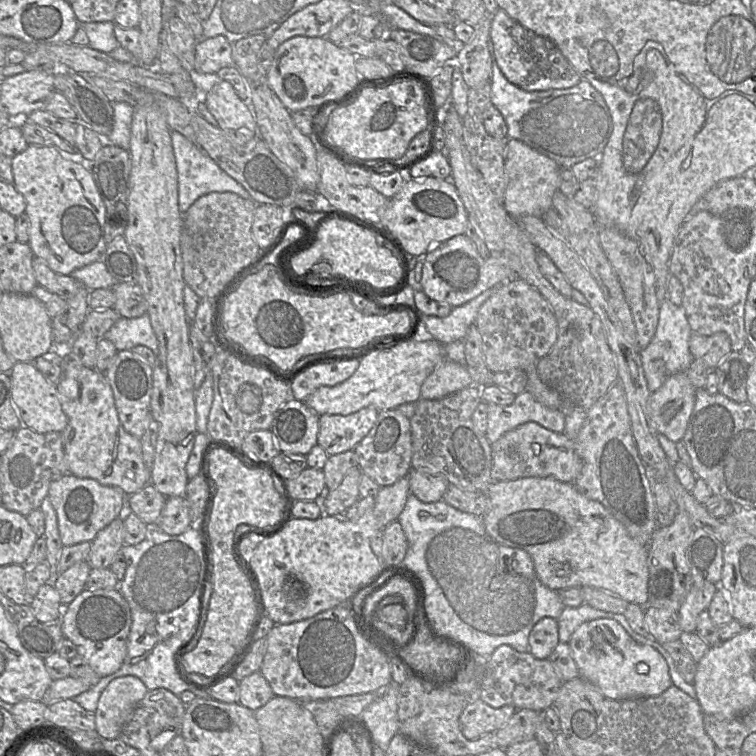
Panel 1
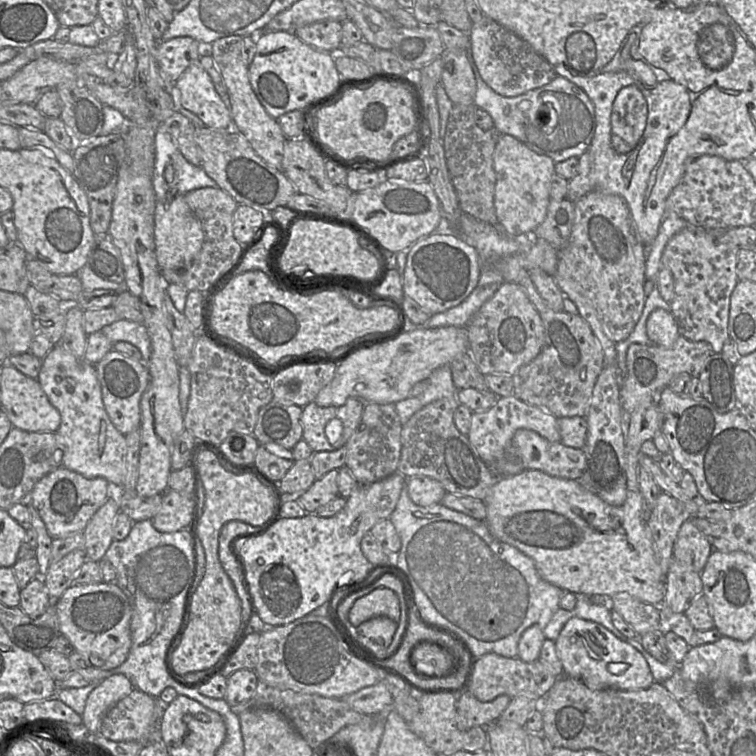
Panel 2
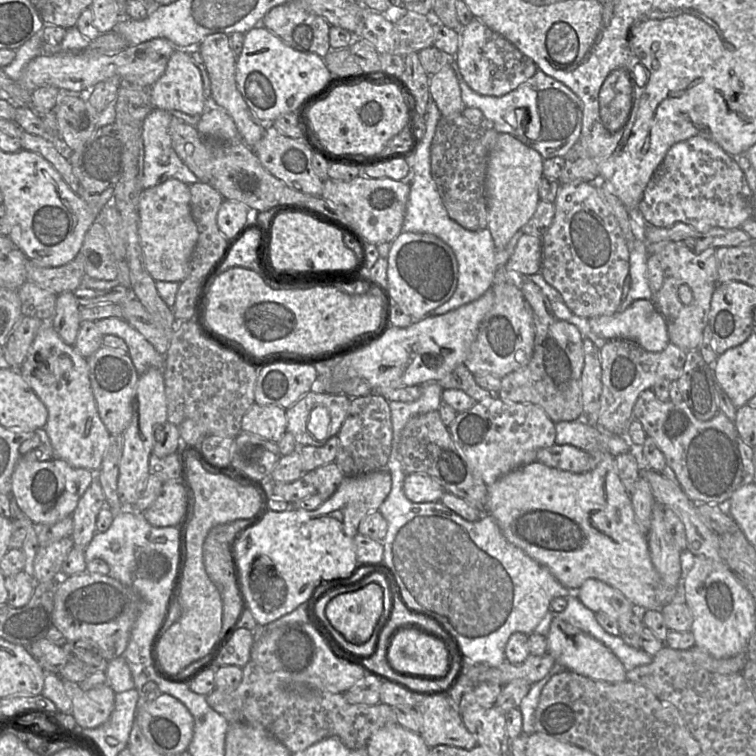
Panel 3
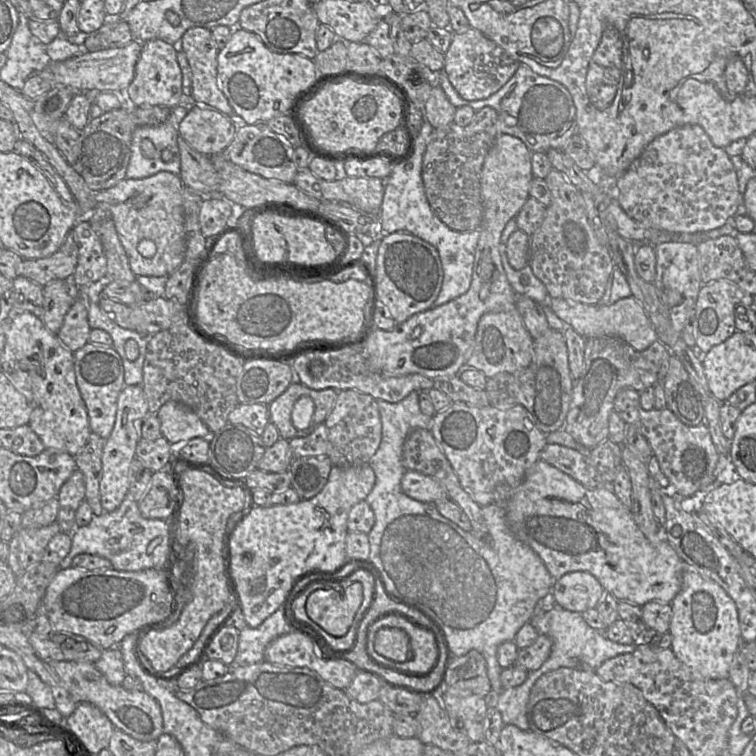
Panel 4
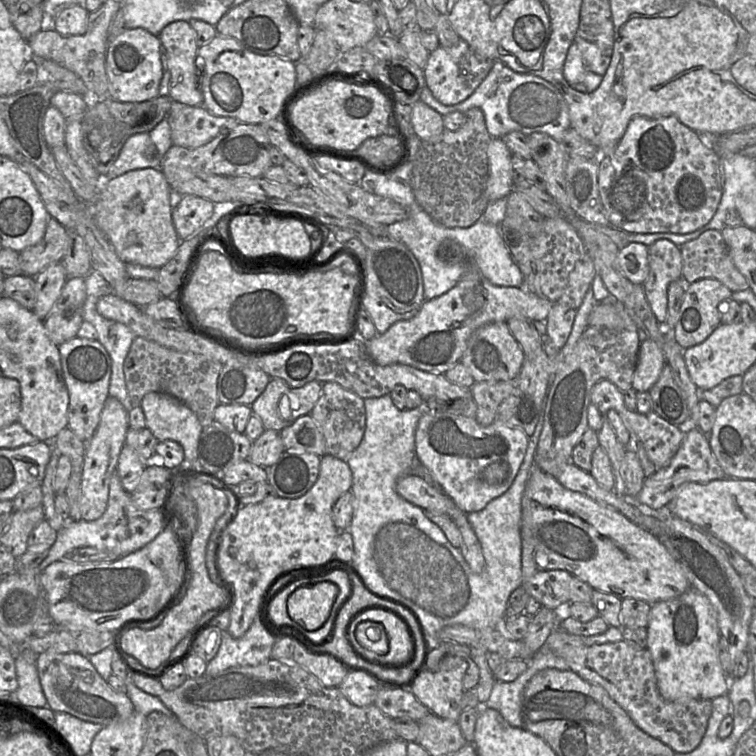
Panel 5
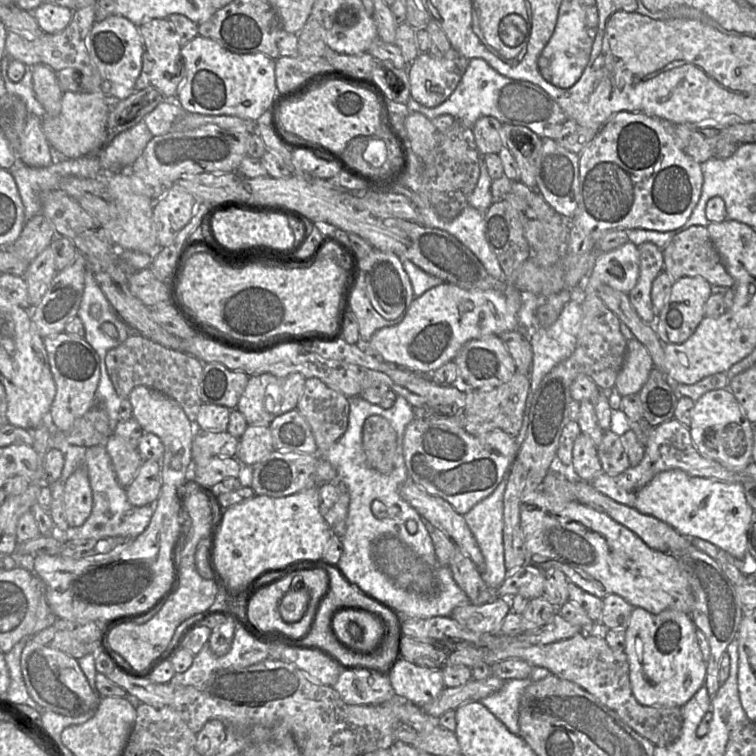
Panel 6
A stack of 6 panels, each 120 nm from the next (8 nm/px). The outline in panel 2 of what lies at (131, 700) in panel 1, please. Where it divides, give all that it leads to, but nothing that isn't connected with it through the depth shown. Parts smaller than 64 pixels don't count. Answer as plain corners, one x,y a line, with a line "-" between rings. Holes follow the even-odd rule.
114,674
102,680
89,694
81,714
83,724
94,734
100,734
103,718
121,699
135,689
124,674

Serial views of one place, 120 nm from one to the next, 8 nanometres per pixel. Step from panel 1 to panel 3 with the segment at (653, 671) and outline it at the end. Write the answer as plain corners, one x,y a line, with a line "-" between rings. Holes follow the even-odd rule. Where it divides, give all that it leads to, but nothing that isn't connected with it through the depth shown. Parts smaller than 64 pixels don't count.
554,618
547,637
548,652
558,663
579,675
609,683
627,681
627,670
619,658
603,643
574,627
568,622

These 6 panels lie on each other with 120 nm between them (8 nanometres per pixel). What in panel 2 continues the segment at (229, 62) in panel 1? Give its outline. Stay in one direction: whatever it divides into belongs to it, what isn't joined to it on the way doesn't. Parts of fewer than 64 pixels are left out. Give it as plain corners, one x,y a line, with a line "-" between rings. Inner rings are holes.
174,37
158,42
155,59
163,74
175,81
192,63
199,61
200,42
191,37

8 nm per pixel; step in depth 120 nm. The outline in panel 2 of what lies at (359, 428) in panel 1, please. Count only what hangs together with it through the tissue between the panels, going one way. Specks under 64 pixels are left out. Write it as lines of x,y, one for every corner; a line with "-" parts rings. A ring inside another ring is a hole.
349,398
339,407
320,407
311,402
303,407
300,422
303,428
302,439
314,452
334,451
346,445
358,425
364,410
364,402

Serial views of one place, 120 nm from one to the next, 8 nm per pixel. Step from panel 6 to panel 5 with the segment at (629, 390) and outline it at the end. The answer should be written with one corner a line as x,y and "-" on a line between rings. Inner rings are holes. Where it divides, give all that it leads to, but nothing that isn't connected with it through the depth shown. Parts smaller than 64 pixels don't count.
643,338
639,348
632,388
638,392
649,391
659,379
665,365
666,360
660,345
650,338

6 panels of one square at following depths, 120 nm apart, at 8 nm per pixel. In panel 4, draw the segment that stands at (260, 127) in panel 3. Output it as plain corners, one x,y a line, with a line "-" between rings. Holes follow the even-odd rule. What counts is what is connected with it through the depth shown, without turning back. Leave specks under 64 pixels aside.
202,27
188,29
182,36
179,47
185,53
191,68
191,97
194,102
205,103
232,119
233,122
246,124
239,120
230,106
227,98
220,90
217,80
219,48
212,36
211,30

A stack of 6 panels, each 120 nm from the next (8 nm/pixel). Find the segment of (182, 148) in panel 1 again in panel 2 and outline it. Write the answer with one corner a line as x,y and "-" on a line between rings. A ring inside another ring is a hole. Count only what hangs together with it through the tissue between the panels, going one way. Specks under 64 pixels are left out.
160,125
155,131
155,161
152,185
158,203
205,187
218,187
204,169
191,164
176,145
176,139

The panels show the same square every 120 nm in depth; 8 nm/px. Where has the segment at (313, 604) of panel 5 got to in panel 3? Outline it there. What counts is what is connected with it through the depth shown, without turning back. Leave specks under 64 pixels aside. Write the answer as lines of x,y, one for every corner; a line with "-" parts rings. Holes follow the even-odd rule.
376,573
357,585
331,590
315,602
315,616
347,652
364,657
375,652
379,633
389,618
394,599
384,579
382,574

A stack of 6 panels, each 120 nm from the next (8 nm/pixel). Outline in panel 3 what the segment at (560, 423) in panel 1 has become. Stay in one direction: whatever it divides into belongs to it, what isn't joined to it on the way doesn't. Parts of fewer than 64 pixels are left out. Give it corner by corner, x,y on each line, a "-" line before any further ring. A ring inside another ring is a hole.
495,395
477,402
467,411
457,413
447,429
464,453
474,477
480,477
487,486
514,470
536,462
540,449
556,445
555,423
541,407
503,401

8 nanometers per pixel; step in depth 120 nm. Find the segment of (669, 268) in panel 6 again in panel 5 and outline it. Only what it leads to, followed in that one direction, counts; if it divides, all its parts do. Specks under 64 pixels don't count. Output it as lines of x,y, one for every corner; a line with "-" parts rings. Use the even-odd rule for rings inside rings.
706,230
681,245
680,251
683,281
714,279
732,292
749,289
745,277
735,267
720,231

